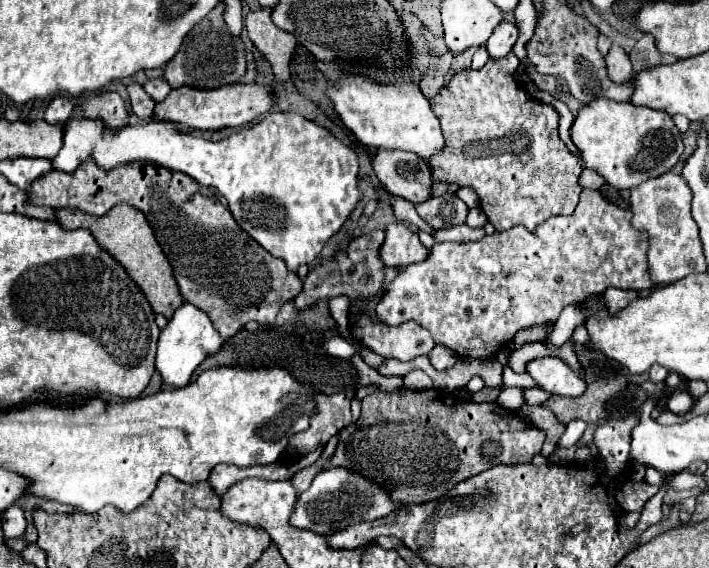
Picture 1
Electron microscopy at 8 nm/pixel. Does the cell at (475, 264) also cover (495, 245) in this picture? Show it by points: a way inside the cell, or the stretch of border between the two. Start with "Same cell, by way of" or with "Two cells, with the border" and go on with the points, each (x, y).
Same cell, by way of (492, 262)

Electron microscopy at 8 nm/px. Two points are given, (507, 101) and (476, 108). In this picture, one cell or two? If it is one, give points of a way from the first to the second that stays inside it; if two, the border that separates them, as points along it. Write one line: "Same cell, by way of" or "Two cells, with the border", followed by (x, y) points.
Same cell, by way of (494, 109)

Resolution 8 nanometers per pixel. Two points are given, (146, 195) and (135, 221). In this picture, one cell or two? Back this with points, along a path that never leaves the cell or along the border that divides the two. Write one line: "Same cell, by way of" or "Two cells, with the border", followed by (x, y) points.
Two cells, with the border (82, 212), (101, 217), (108, 213), (112, 207), (121, 204), (128, 204), (134, 209), (138, 209), (148, 220), (159, 246), (162, 248), (170, 264)

